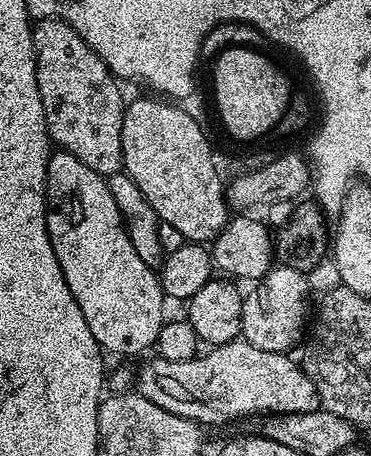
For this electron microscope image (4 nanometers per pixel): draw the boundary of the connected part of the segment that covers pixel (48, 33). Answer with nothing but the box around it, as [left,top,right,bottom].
[33,16,126,176]

